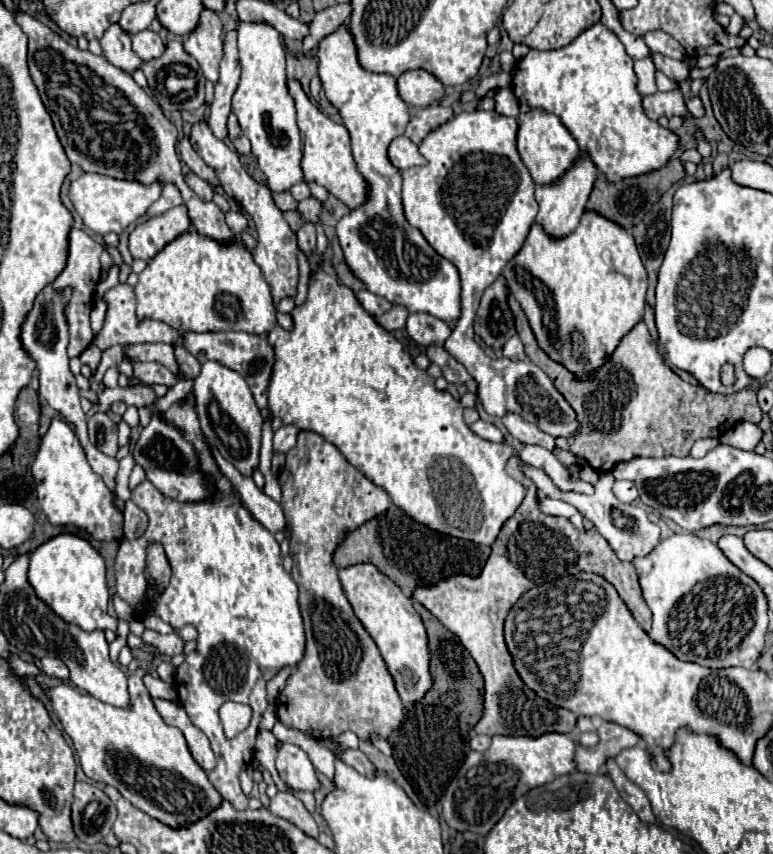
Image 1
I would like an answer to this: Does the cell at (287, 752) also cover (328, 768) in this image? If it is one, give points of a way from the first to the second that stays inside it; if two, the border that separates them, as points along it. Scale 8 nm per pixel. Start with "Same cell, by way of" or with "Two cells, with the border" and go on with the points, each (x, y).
Two cells, with the border (279, 742), (290, 742), (299, 745), (308, 754), (310, 761), (315, 765), (315, 770)

